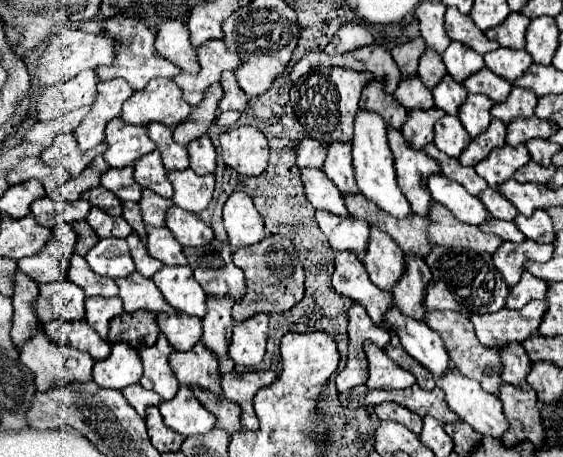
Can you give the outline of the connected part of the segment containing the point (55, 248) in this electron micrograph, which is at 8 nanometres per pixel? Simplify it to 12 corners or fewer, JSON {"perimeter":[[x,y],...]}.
{"perimeter":[[57,224],[43,252],[17,266],[37,284],[65,276],[77,234]]}

